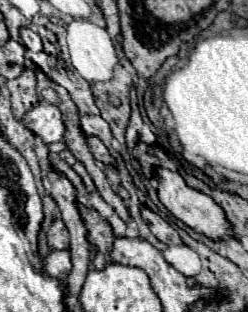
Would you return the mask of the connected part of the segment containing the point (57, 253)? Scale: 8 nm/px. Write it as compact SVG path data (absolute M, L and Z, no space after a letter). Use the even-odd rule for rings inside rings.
M54 250L44 258L44 274L60 278L60 280L64 280L68 276L70 266L72 266L72 262L70 262L68 250Z

